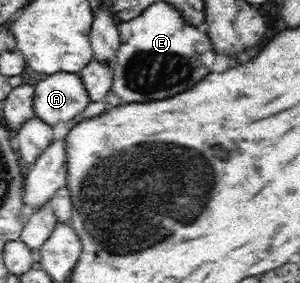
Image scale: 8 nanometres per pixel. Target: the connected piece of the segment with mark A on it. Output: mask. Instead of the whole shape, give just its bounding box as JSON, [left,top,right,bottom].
[32,72,90,126]

